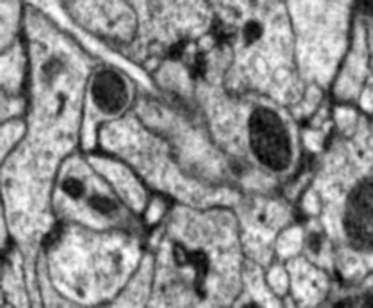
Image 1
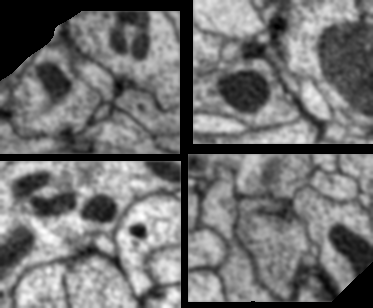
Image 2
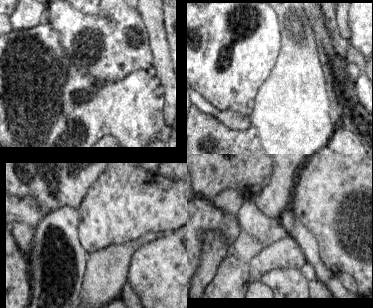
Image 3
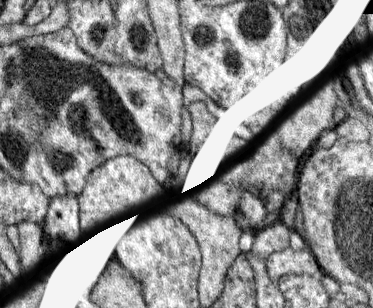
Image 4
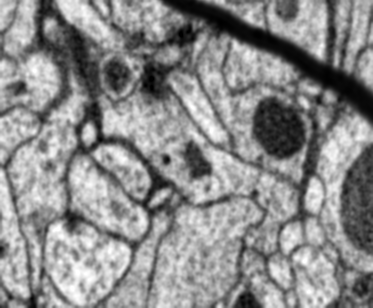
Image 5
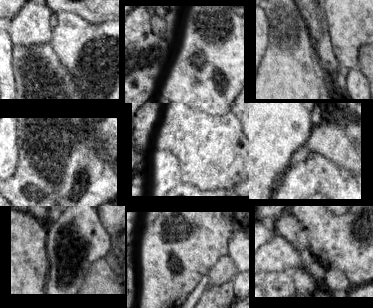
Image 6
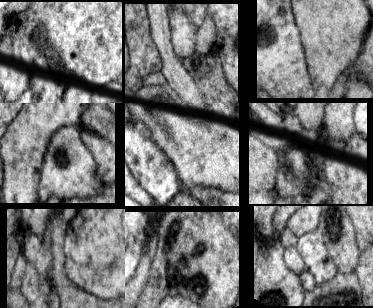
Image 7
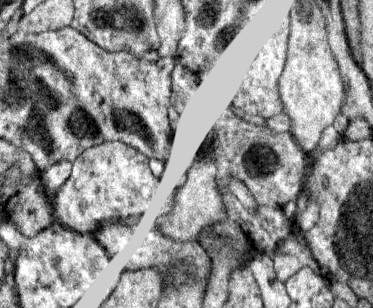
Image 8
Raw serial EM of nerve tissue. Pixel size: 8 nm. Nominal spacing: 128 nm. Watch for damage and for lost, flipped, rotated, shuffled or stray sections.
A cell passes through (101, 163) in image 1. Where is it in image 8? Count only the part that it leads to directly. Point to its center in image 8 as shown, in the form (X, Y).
(112, 181)

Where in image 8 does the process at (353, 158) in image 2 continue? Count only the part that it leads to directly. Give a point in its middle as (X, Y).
(312, 301)

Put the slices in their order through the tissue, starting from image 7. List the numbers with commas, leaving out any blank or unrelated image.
7, 1, 5, 2, 8, 4, 3, 6

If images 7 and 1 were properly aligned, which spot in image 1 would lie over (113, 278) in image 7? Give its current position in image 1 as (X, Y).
(103, 287)

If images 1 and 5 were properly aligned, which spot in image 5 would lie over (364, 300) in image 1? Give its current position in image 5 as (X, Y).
(372, 286)

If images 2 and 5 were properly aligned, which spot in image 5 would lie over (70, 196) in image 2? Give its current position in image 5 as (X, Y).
(93, 86)

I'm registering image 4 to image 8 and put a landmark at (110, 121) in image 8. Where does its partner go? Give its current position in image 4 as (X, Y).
(119, 136)

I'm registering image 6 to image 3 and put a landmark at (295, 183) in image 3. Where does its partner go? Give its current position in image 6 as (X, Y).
(272, 184)

